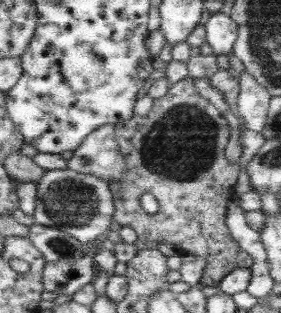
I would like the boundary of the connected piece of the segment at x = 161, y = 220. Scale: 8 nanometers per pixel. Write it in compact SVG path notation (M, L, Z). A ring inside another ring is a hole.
M192 92L192 94L182 94L180 96L180 102L176 98L172 98L170 94L164 95L162 98L157 98L153 100L152 109L146 116L134 115L126 121L118 122L118 125L115 126L115 144L118 145L119 154L122 156L125 170L123 171L123 176L118 182L110 181L109 188L113 197L113 202L115 205L115 212L112 216L113 220L116 220L121 226L130 226L133 228L137 234L137 240L140 242L146 243L148 241L162 243L162 244L172 244L176 250L181 254L194 254L194 256L202 256L206 259L207 267L204 270L204 274L200 280L198 286L214 286L218 287L219 283L222 281L222 278L226 277L226 274L229 274L232 270L238 268L249 268L253 261L250 259L250 254L244 252L238 242L236 242L232 235L230 235L229 228L226 224L226 215L227 215L227 205L235 196L235 185L237 184L238 175L240 173L238 164L233 164L230 160L225 158L224 150L229 141L230 137L230 127L226 118L222 116L222 113L219 110L216 110L206 98L202 98L198 92ZM146 193L152 194L156 197L160 209L156 214L147 214L142 208L139 198Z

